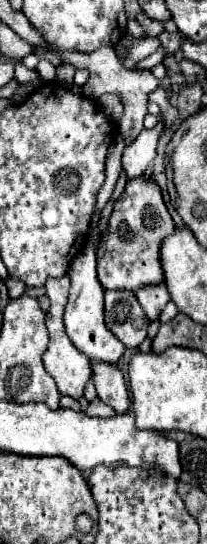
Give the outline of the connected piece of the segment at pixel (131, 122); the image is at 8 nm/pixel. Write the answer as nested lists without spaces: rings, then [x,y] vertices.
[[[113,47],[97,49],[91,55],[85,55],[85,53],[61,53],[59,57],[63,61],[71,61],[73,67],[87,69],[91,73],[89,81],[83,85],[83,95],[91,97],[93,101],[97,101],[105,93],[115,93],[115,91],[121,93],[121,103],[125,107],[125,115],[121,115],[119,133],[125,139],[125,145],[131,145],[137,139],[137,135],[143,131],[143,117],[147,113],[149,93],[159,87],[159,81],[151,75],[151,71],[137,71],[137,69],[123,67],[123,63],[119,61],[119,57],[117,57],[117,53],[115,53]]]

